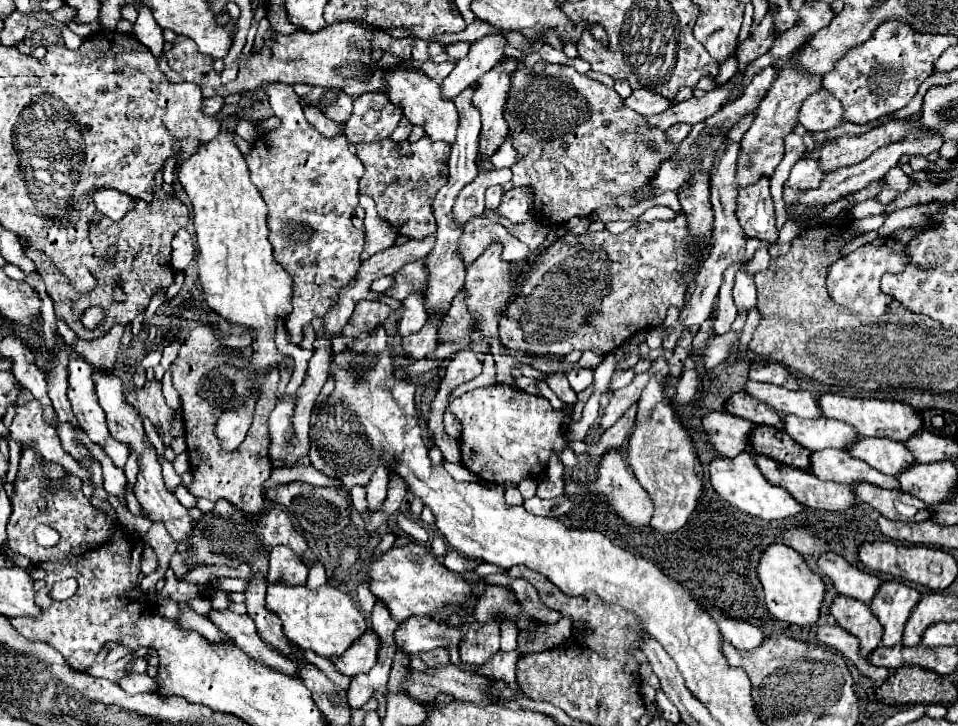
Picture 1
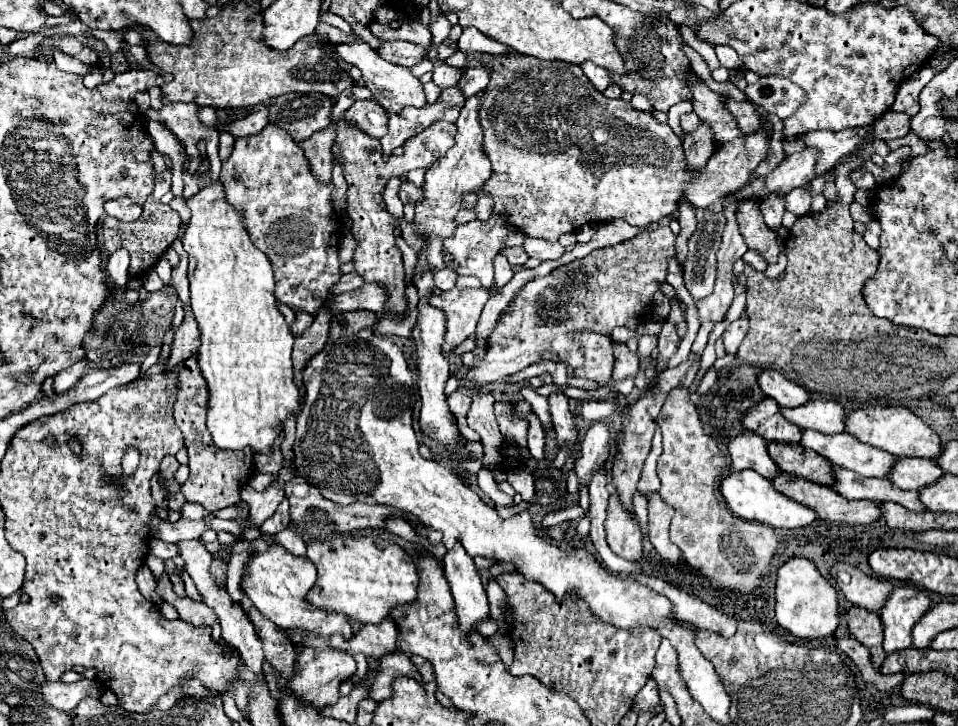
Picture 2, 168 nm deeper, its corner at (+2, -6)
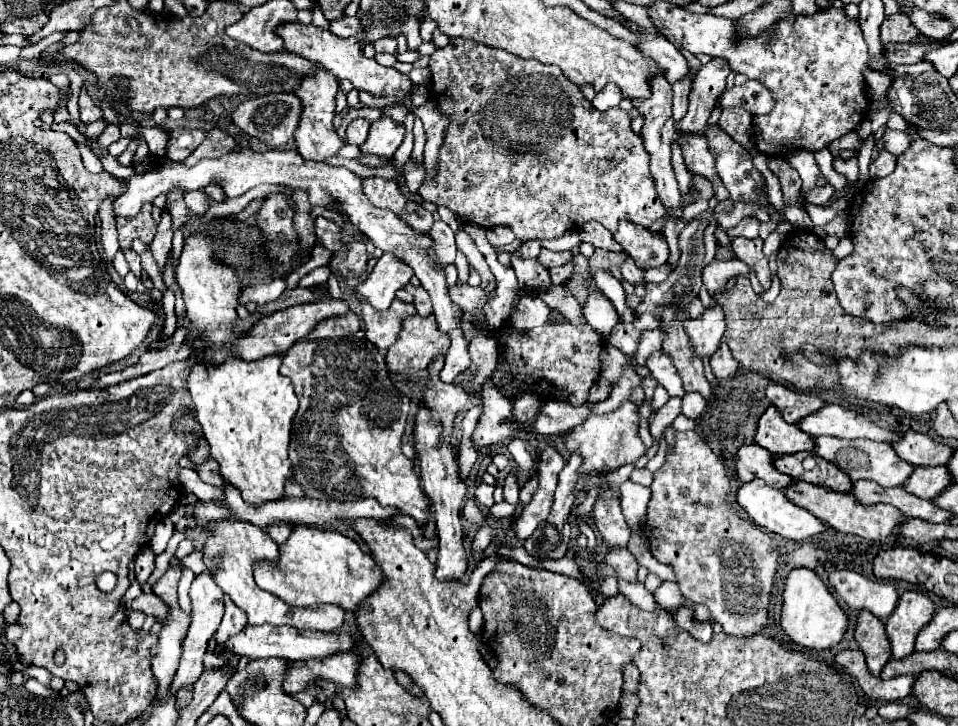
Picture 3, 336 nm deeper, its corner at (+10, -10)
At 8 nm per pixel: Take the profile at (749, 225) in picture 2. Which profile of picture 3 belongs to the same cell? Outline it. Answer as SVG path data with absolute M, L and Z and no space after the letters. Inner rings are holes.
M758 237L755 239L734 238L732 240L732 250L736 258L746 262L754 272L764 290L770 288L770 270L768 270L768 260L762 251L764 241Z

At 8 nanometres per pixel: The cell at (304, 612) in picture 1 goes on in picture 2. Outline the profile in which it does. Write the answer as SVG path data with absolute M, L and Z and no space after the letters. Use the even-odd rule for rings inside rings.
M274 542L266 552L254 554L250 558L246 572L248 574L240 580L240 590L252 600L254 608L262 616L270 618L278 628L304 626L304 630L316 632L322 638L330 638L330 634L342 634L344 638L350 638L352 628L344 614L306 604L306 590L310 590L310 586L316 582L316 568L308 558L294 558L294 554L290 554L284 546Z

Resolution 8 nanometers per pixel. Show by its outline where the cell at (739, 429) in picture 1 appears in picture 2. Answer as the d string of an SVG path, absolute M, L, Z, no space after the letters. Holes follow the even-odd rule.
M748 430L744 434L732 438L728 444L728 450L732 456L734 470L748 470L750 468L770 480L780 474L780 468L768 456L766 440L748 432Z

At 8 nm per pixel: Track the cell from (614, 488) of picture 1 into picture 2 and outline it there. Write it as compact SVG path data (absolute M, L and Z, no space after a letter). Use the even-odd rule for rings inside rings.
M614 494L610 496L608 518L606 518L606 540L612 552L624 560L640 562L642 552L642 532L636 524L636 518L622 510L622 504Z

